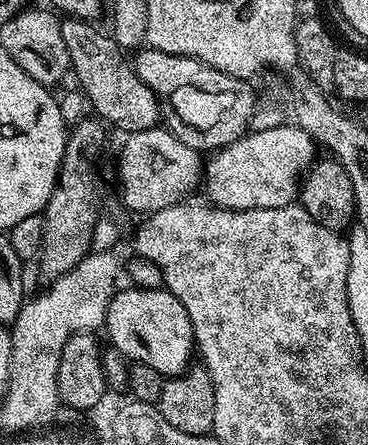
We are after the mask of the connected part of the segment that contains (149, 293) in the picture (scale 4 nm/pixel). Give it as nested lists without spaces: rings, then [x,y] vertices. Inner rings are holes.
[[[166,287],[123,288],[112,296],[107,311],[105,332],[111,335],[110,347],[121,350],[128,361],[148,364],[165,378],[179,376],[192,363],[196,351],[193,326],[185,306]]]

